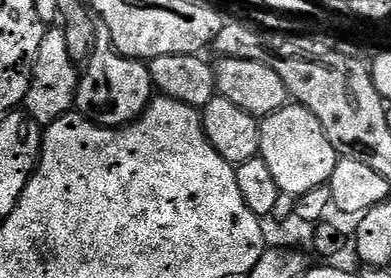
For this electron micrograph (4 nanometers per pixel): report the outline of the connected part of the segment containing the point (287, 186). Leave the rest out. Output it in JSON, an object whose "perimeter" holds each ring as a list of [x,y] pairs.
{"perimeter":[[[290,102],[278,112],[260,121],[261,151],[259,155],[271,169],[281,192],[299,197],[307,194],[307,190],[315,190],[315,186],[329,183],[331,174],[337,165],[339,154],[327,138],[319,118],[311,114],[303,105]]]}

